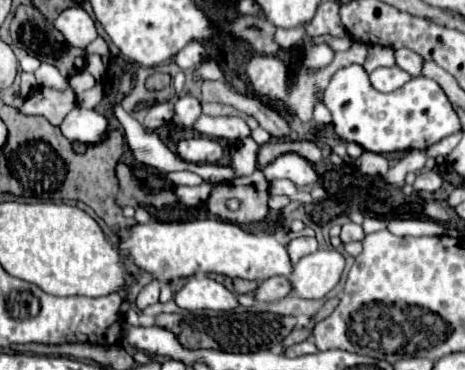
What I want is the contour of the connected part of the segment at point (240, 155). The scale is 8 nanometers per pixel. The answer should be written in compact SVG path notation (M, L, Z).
M251 137L241 141L229 163L229 167L235 171L235 177L247 177L257 169L257 149L259 145Z

